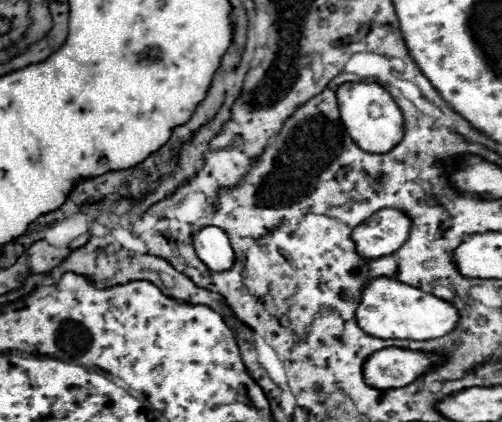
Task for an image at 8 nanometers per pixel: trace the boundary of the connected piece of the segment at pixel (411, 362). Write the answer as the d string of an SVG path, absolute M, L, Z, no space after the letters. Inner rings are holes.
M384 348L366 358L362 366L364 382L378 390L400 388L414 382L430 366L438 364L438 356L404 350L404 348Z

